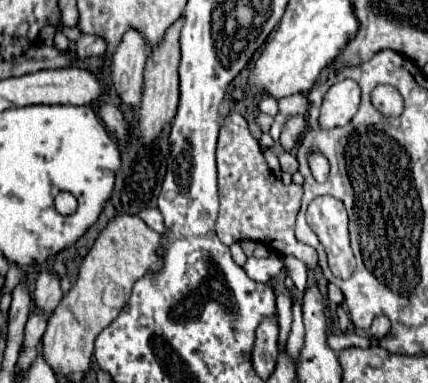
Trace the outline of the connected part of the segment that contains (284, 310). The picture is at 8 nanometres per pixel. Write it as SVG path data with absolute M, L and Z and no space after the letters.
M287 293L277 295L277 321L279 321L279 339L281 339L281 349L285 347L287 335L291 331L291 297Z

